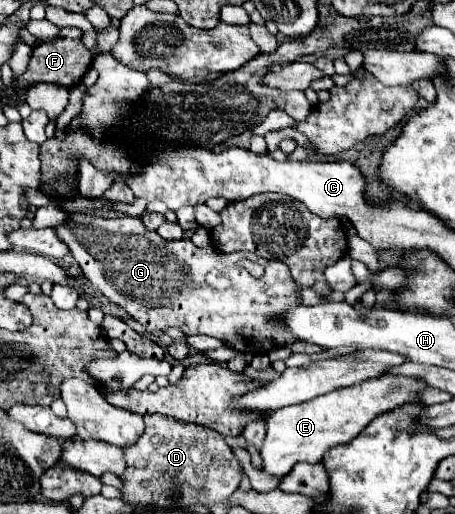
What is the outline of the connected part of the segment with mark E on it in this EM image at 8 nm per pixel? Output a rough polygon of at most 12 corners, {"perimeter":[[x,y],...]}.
{"perimeter":[[396,374],[266,416],[260,472],[282,478],[356,438],[382,410],[420,402]]}

